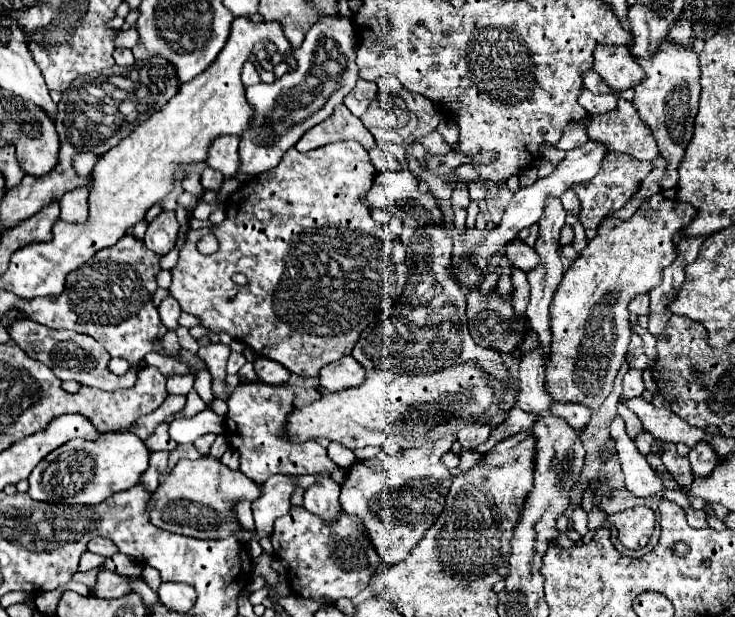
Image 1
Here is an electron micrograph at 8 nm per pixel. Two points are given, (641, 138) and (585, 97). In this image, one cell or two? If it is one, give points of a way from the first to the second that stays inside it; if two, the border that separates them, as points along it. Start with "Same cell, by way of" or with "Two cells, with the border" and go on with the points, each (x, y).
Two cells, with the border (591, 117), (603, 116), (605, 113), (615, 112), (615, 109), (617, 109), (619, 98)

